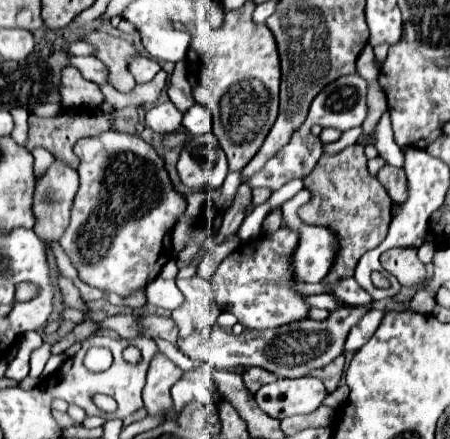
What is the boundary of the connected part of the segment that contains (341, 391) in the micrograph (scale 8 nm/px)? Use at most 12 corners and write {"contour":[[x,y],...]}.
{"contour":[[345,382],[325,398],[325,404],[339,408],[349,396]]}

